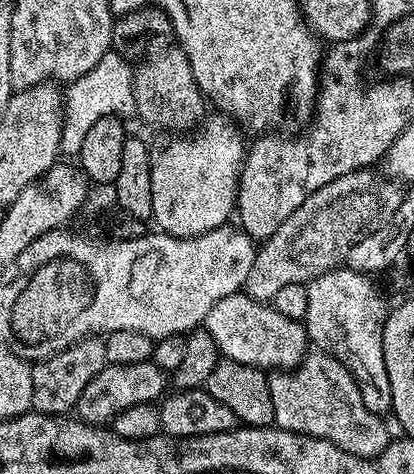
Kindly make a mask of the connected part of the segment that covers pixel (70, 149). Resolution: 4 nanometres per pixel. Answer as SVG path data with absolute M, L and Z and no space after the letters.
M113 49L102 55L102 60L94 65L90 72L83 74L69 84L64 91L64 119L60 130L60 150L68 157L77 156L82 147L82 139L86 137L90 125L102 116L114 115L117 118L129 118L136 110L133 95L133 66L125 56Z

